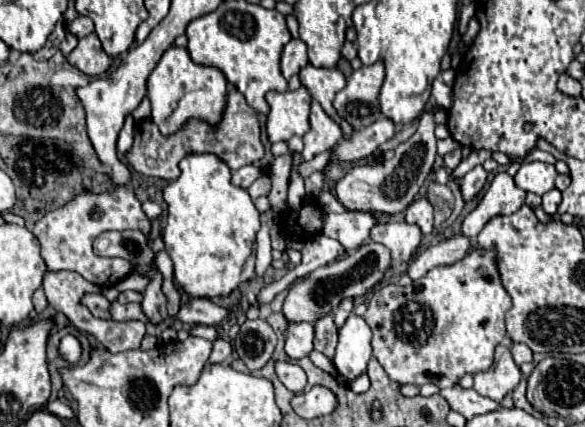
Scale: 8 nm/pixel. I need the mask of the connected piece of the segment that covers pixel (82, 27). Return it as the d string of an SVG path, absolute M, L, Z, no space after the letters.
M78 16L78 18L70 24L70 32L72 32L74 36L78 36L78 38L84 38L84 36L88 36L90 32L94 32L94 22L92 22L90 18L86 18L86 16Z

